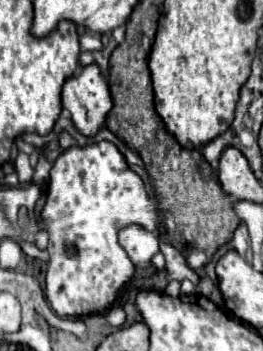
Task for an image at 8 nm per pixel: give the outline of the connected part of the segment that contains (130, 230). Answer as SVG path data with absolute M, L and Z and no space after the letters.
M130 225L118 233L118 239L120 239L120 245L128 251L130 259L140 269L152 267L150 261L158 253L158 239L154 237L154 233L142 229L138 225Z

